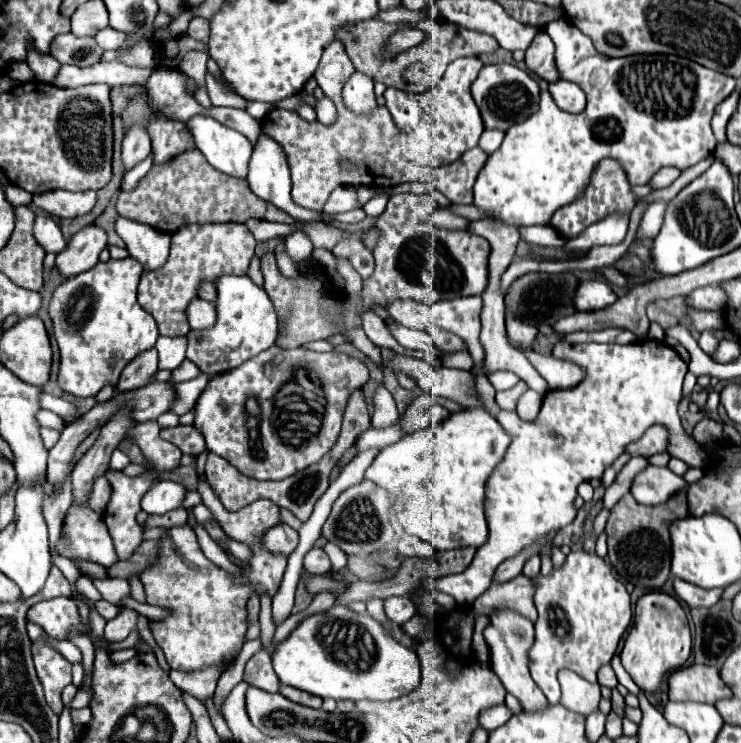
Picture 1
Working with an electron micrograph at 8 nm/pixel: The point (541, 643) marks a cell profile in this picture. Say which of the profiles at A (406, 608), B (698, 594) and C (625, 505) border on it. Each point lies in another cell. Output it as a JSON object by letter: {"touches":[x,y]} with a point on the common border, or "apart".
{"A":"apart","B":"apart","C":{"touches":[612,568]}}

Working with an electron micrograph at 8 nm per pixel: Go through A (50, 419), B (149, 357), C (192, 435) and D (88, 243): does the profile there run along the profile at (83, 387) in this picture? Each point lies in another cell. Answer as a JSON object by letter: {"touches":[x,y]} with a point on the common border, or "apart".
{"A":"apart","B":{"touches":[131,360]},"C":"apart","D":{"touches":[84,270]}}

